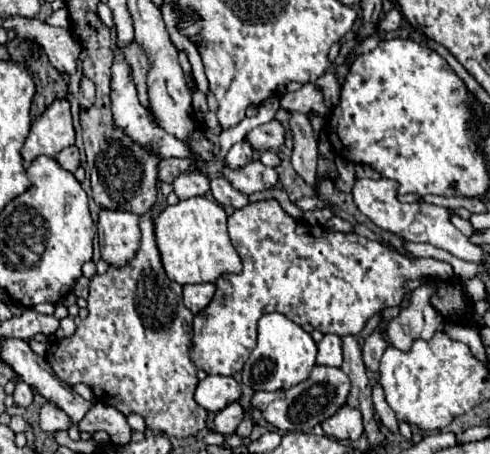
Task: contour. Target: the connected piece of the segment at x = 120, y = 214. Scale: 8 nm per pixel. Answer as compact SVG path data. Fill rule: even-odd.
M103 209L99 213L97 229L99 229L101 259L107 265L123 267L135 257L141 239L137 215L129 211Z

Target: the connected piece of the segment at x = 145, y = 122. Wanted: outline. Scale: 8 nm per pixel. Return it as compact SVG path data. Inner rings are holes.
M115 55L113 59L113 77L111 77L111 109L113 109L113 123L115 127L119 127L123 133L127 133L131 137L131 141L151 147L155 151L157 157L185 157L185 153L189 153L189 149L185 149L185 143L179 141L177 137L165 133L157 121L149 115L147 107L141 105L139 97L137 97L137 89L135 83L131 79L131 67L125 61L125 55Z

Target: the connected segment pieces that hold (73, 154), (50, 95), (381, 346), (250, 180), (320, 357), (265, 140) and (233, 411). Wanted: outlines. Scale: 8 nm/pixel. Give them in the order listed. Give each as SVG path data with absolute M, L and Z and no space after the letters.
M71 145L71 147L65 147L57 157L55 157L57 161L59 161L59 165L63 167L63 169L67 169L67 171L71 171L71 173L75 173L75 169L79 167L79 149L75 147L75 145Z
M13 39L7 43L7 49L11 53L11 59L21 65L27 67L27 73L33 77L35 81L35 97L31 101L31 117L39 117L47 105L53 99L61 99L67 97L67 83L63 79L63 75L53 69L53 65L47 59L47 53L41 49L41 45L37 45L35 41L19 41Z
M377 327L363 343L363 361L365 361L365 367L371 369L371 371L377 371L379 369L379 361L381 361L381 355L383 351L387 349L387 341L383 339L383 333L381 329Z
M251 161L249 165L245 167L239 167L239 169L231 169L231 167L223 167L223 177L241 193L249 195L249 193L255 193L255 191L263 191L263 189L269 189L273 187L279 177L277 177L277 171L273 167L267 167L263 165L261 161Z
M325 335L317 343L317 363L339 367L343 363L343 349L339 335Z
M271 119L269 123L259 125L253 131L249 131L247 137L253 149L279 151L279 147L285 143L285 127L277 119Z
M231 403L215 415L215 431L223 435L233 435L237 425L243 421L243 417L245 417L243 407L239 403Z

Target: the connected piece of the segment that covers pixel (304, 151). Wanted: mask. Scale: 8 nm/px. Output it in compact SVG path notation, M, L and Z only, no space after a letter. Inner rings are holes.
M291 113L291 131L293 131L293 155L291 155L293 167L309 187L315 187L319 181L317 177L319 151L307 115Z

